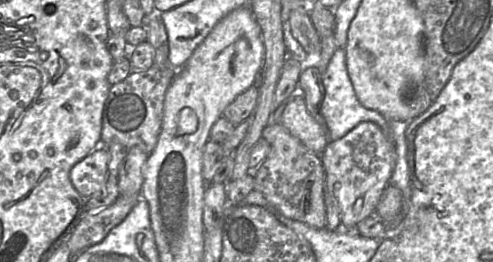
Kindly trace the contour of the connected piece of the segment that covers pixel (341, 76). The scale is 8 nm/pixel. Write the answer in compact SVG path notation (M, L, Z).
M337 48L326 69L321 74L324 98L320 112L325 119L325 129L330 142L337 141L364 121L379 125L389 137L388 120L375 110L367 109L358 100L346 66L344 48Z

